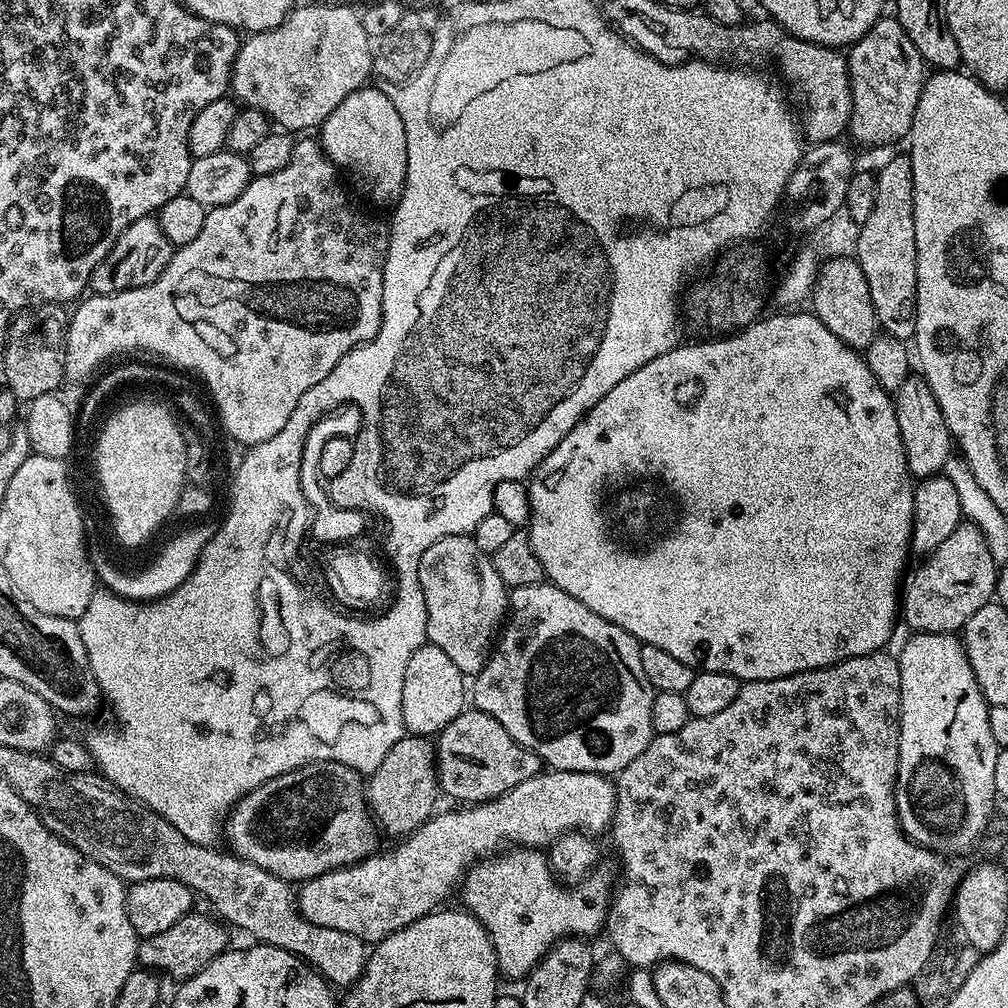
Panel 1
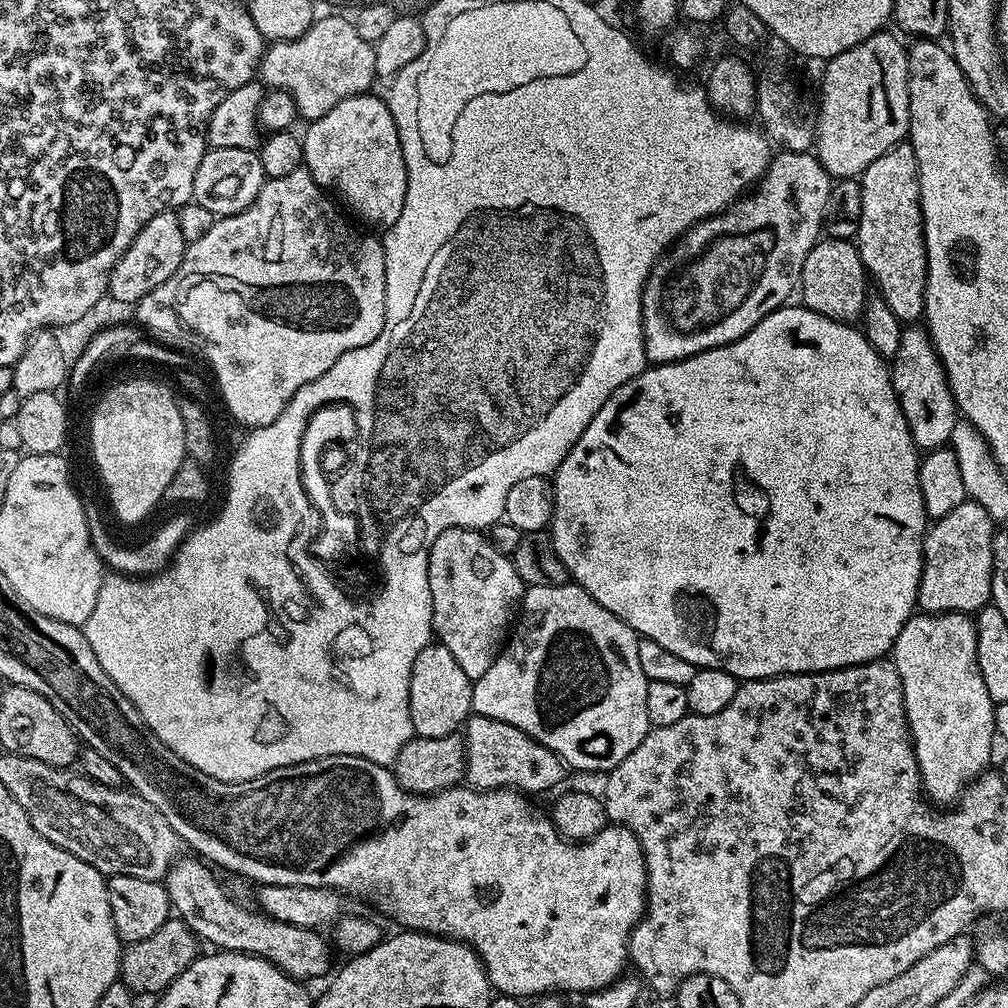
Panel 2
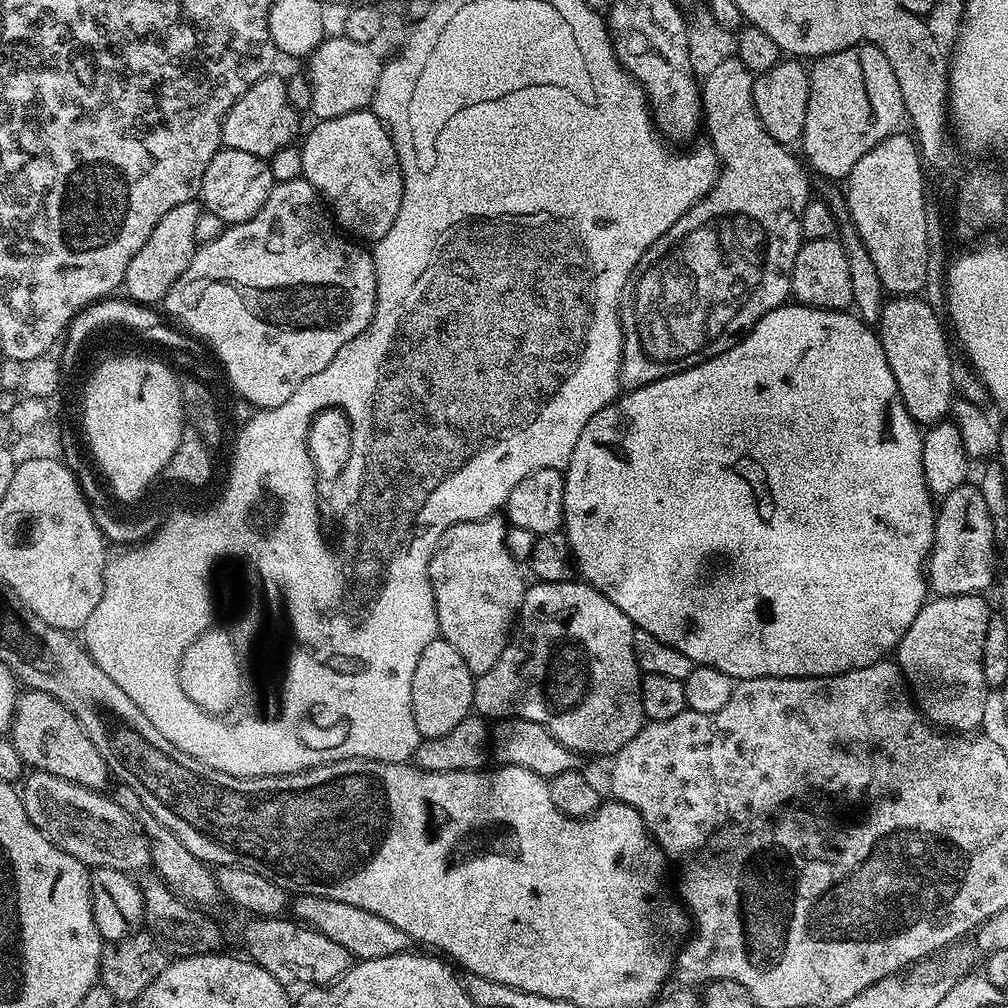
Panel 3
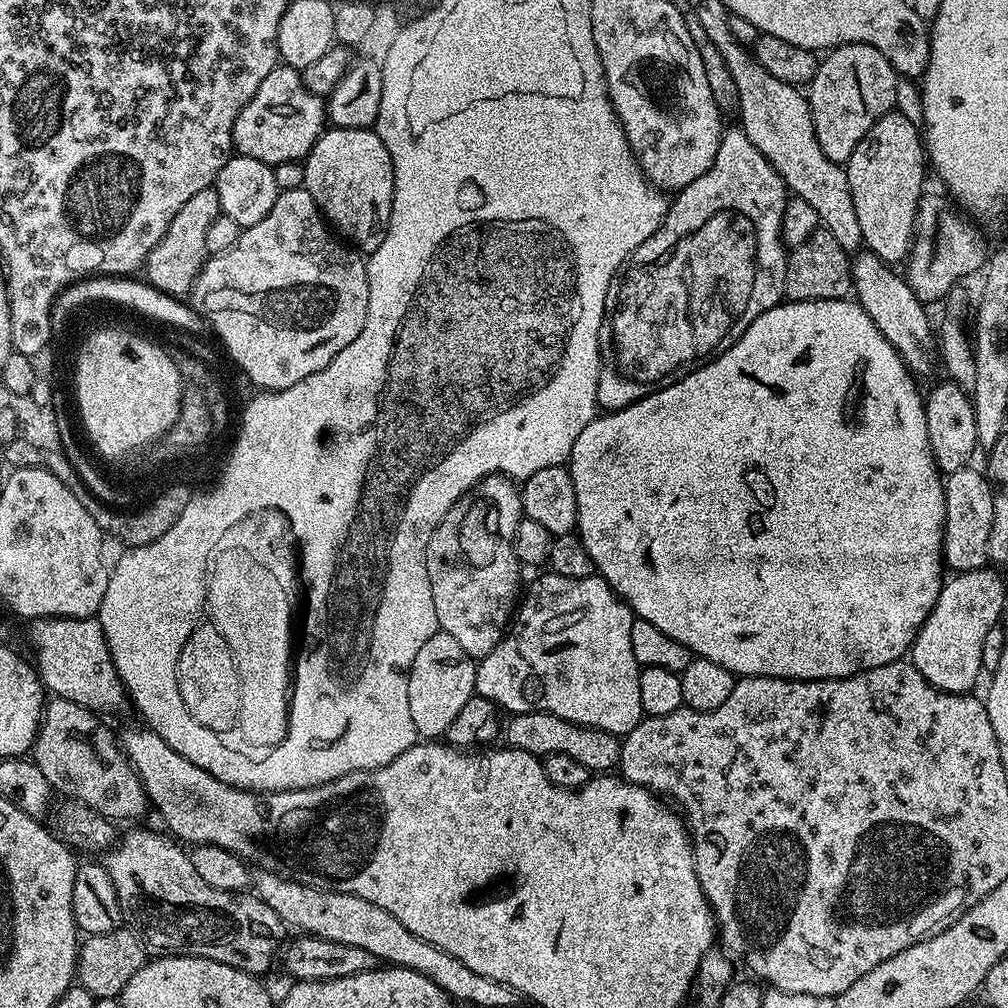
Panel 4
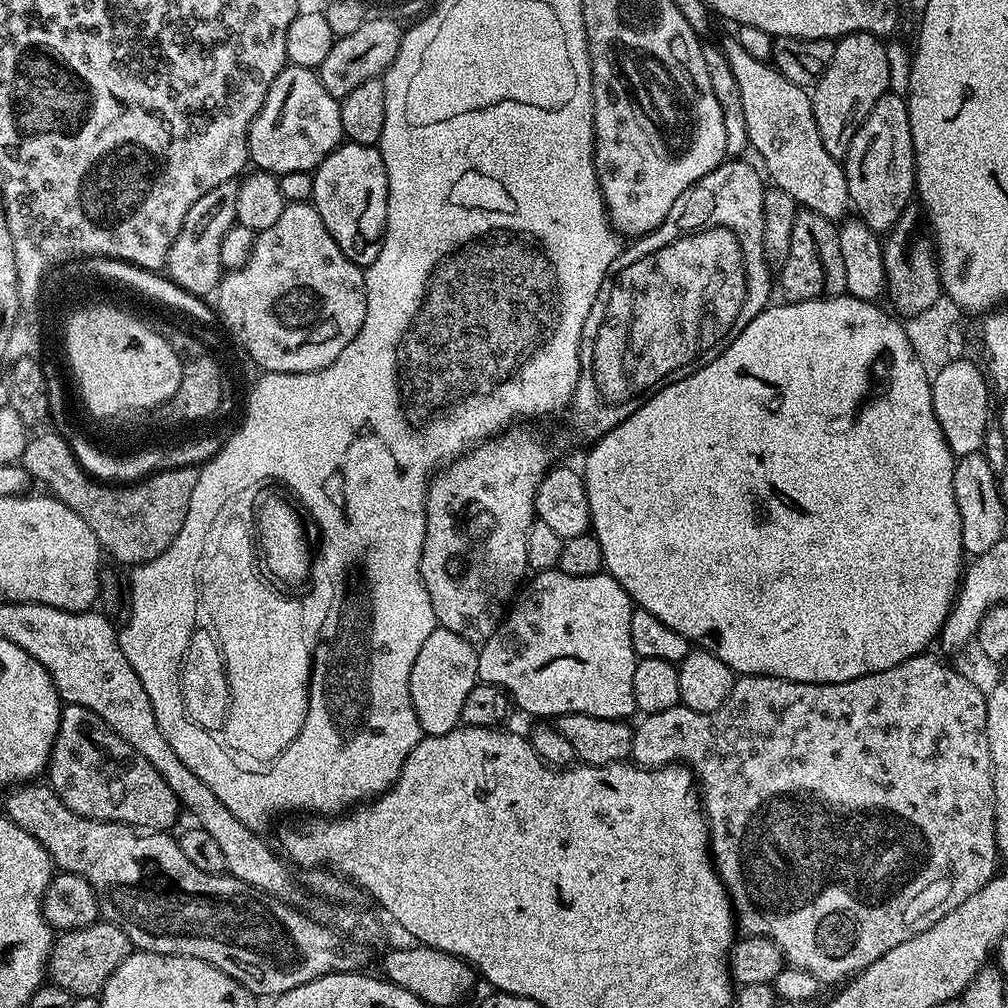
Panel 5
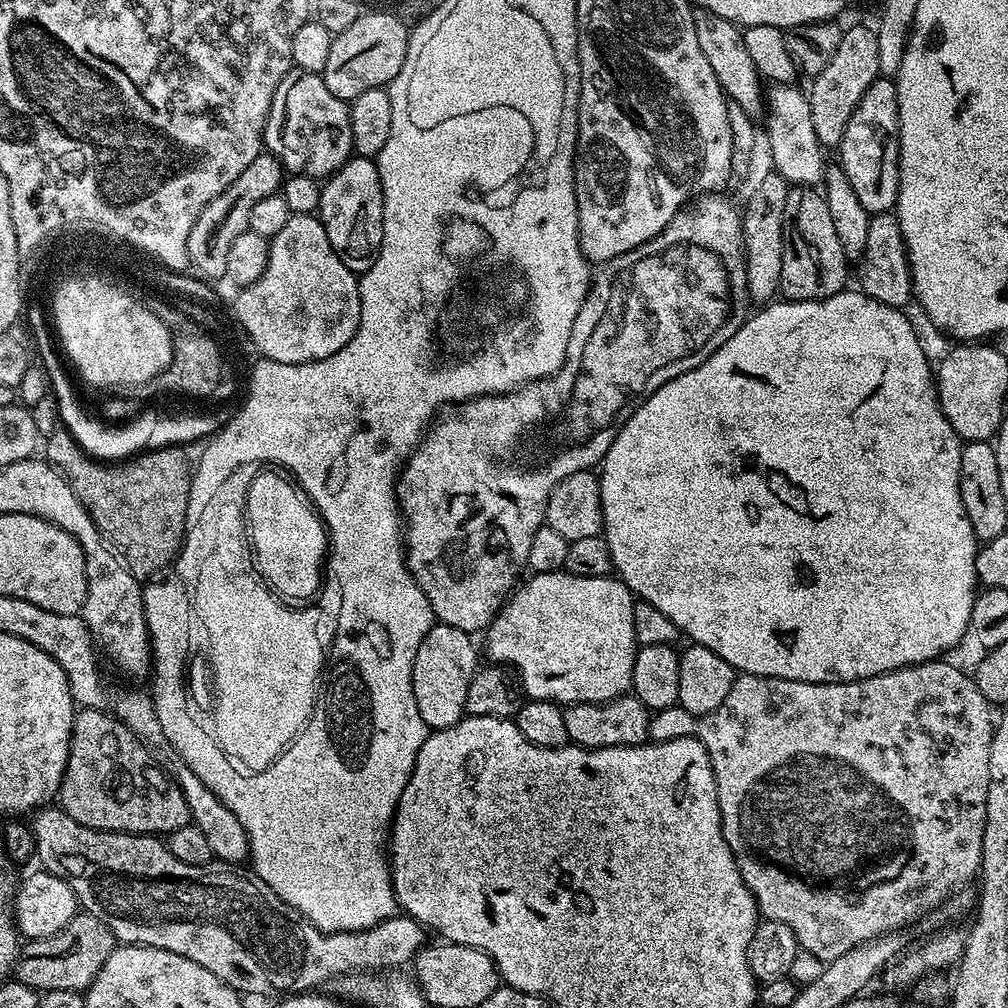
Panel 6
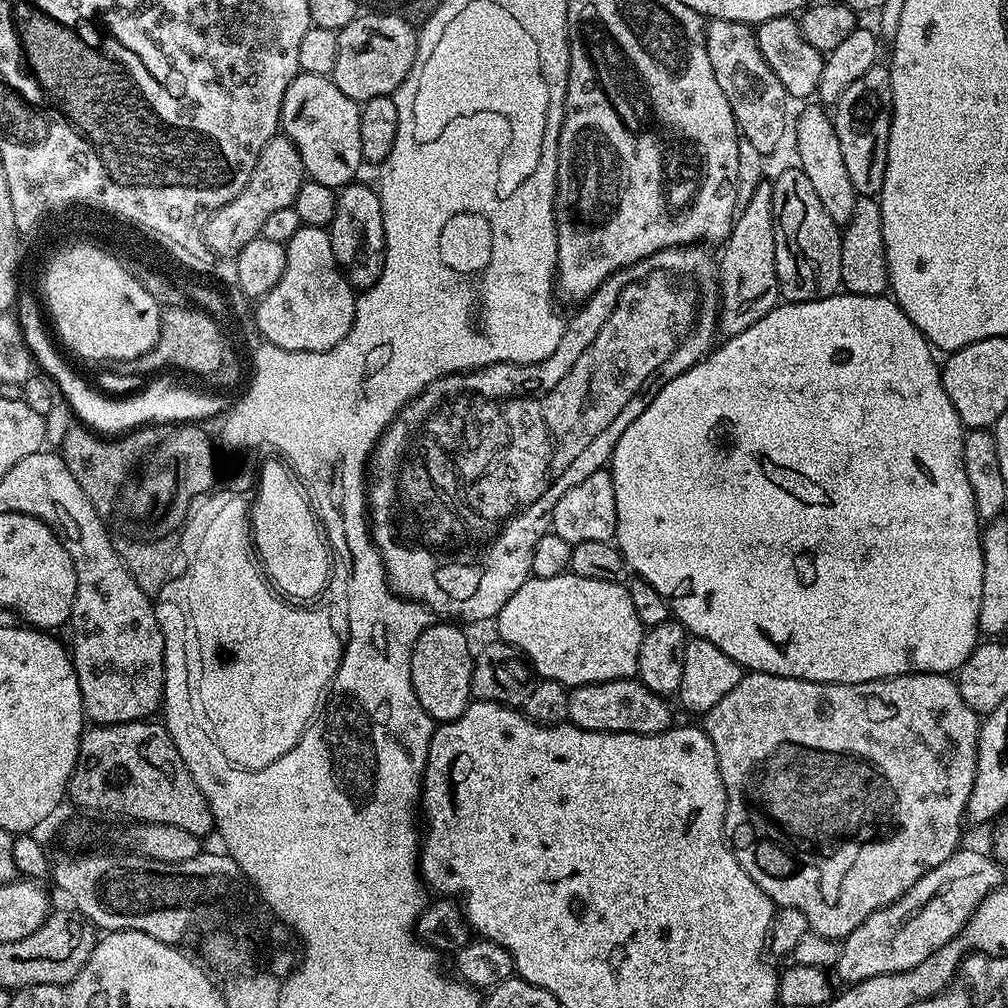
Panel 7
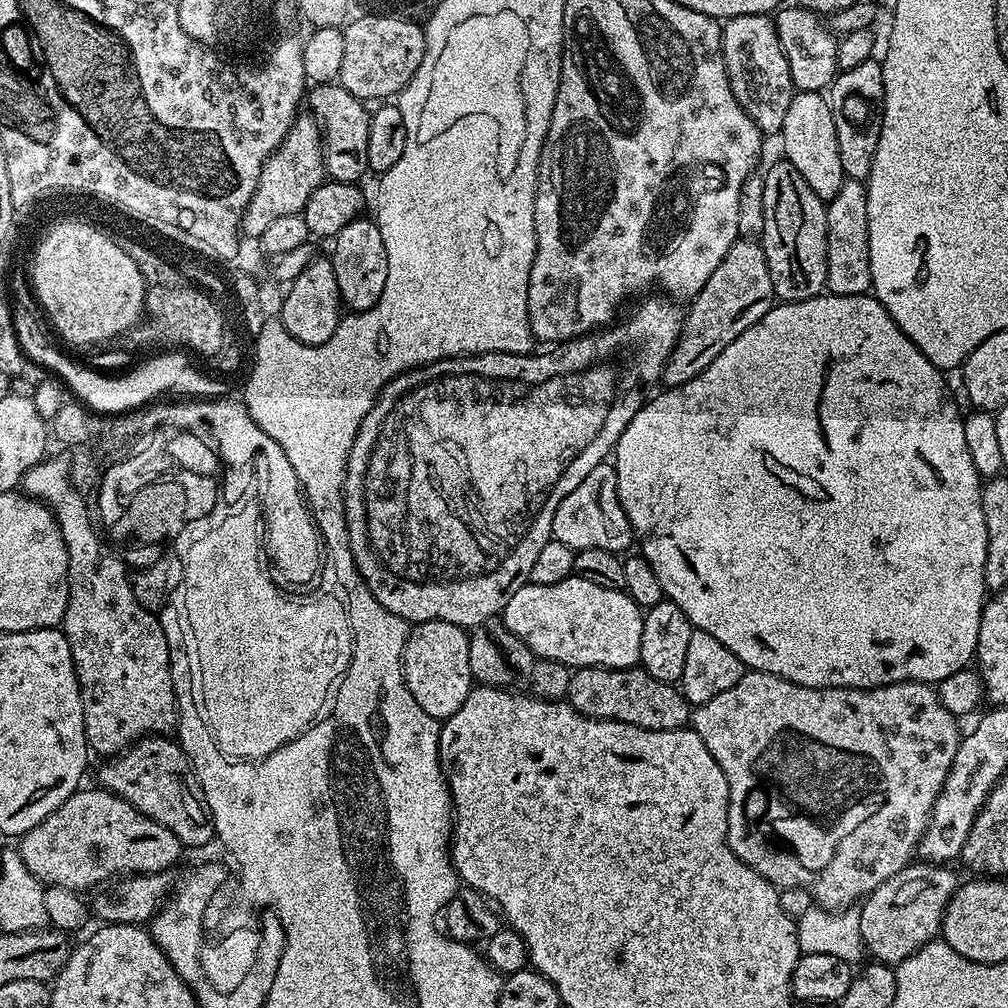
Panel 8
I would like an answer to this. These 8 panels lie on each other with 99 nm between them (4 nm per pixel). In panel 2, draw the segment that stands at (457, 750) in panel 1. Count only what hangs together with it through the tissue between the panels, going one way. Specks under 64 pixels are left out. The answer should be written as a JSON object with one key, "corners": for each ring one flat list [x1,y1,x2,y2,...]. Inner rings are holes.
{"corners":[[475,714,469,715,462,728,464,737,464,775,471,787,479,788,482,792,493,792,495,788,511,788,521,794,532,792,548,792,551,788,559,789,564,780,566,765,554,750,546,750,542,742,530,738,518,726,510,726,506,722,498,722,494,718,486,718]]}

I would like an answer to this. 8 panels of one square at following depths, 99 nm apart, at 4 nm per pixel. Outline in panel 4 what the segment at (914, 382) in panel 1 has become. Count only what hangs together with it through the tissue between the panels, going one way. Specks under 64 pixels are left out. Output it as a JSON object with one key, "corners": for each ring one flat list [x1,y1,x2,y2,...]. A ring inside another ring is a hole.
{"corners":[[861,250,855,253,852,265,852,292,856,303,861,304,866,310,866,314,870,314,870,318,874,322,874,326,878,326,878,330,882,330,882,334,886,338,886,342,890,342,890,346,894,346,894,350,898,350,898,354,904,359,904,365,908,367,908,371,913,377,928,376,932,372,932,367,938,364,937,337,934,335,934,326,932,330,932,320,928,317,929,309,914,294,914,290,910,287,907,279,900,276,895,267,887,264,882,258,878,258,878,254,867,250]]}

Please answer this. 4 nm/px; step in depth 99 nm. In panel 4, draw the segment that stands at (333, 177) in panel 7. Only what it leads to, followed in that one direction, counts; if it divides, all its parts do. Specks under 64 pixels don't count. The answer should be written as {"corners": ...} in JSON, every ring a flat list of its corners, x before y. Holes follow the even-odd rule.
{"corners":[[278,66,266,74,262,86,258,86,258,94,242,106,242,114,238,114,234,122,232,146,239,155,275,166,282,162,303,161,325,130,325,101,306,90,297,69]]}

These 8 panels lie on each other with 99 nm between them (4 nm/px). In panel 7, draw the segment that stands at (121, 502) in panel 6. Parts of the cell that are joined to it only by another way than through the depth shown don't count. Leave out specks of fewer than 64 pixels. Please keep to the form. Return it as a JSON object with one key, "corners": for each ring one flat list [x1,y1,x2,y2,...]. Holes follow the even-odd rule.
{"corners":[[73,422,64,435,60,453,91,504,102,514,108,514,113,511,114,500,123,491,131,472,147,461,156,447,161,447,162,440,159,434,156,437,157,432,160,432,157,425,145,425,120,437,109,438,101,436,82,422]]}

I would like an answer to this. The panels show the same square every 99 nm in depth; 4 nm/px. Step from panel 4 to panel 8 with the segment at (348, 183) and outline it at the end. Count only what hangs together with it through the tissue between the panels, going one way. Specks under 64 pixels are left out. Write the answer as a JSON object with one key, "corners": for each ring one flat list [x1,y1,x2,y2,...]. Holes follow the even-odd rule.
{"corners":[[357,218,350,221,336,237,330,253,334,278,338,282,340,299,345,309,352,312,370,310,382,298,382,289,386,286,388,263,386,262,386,246,382,242,382,234,378,230,375,219]]}

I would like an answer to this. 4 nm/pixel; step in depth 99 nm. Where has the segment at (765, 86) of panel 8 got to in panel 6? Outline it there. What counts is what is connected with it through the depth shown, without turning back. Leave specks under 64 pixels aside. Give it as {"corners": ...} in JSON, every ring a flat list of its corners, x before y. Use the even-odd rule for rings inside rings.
{"corners":[[693,7,692,17,694,31,698,34,698,46,702,54,706,54,706,62,710,62,710,70,714,70,714,78,718,78,724,93,740,104,748,116,763,117,766,112,766,96,762,88,760,92,762,77,746,50,743,31,726,18,722,18,722,14,714,14,705,8]]}

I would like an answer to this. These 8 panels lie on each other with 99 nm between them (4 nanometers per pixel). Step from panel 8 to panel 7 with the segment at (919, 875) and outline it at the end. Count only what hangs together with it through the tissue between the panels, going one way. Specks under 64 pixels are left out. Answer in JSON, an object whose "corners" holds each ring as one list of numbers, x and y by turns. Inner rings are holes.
{"corners":[[967,846,961,847,942,866,934,866,906,894,899,896,893,904,887,904,885,908,879,908,862,926,844,937,839,945,840,956,837,958,834,967,834,976,837,981,841,980,841,985,851,986,862,982,866,978,875,976,885,976,895,972,908,972,914,967,927,965,932,955,944,952,948,944,967,924,967,920,974,914,977,906,996,888,1005,883,1005,869,991,855,984,852,975,852]]}

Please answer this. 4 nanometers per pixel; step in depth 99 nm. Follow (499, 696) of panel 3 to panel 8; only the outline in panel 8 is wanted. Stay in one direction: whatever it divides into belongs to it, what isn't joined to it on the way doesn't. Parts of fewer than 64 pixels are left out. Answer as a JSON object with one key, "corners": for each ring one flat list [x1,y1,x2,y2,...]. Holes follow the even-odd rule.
{"corners":[[575,574,562,582,550,586,523,584,506,602,502,619,505,626,541,660,553,660,567,664,569,668,635,668,640,664,642,646,642,626,644,612,628,597,627,592,606,590,606,586,597,586,595,582,586,582,586,578]]}

